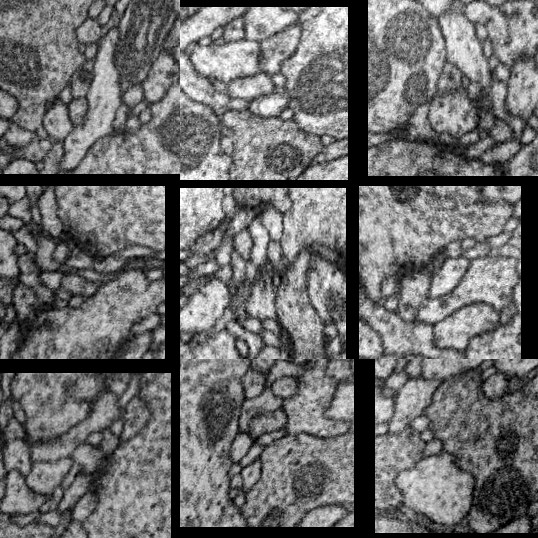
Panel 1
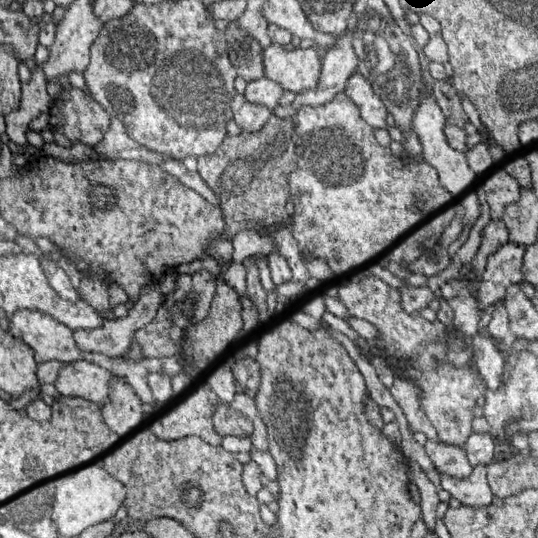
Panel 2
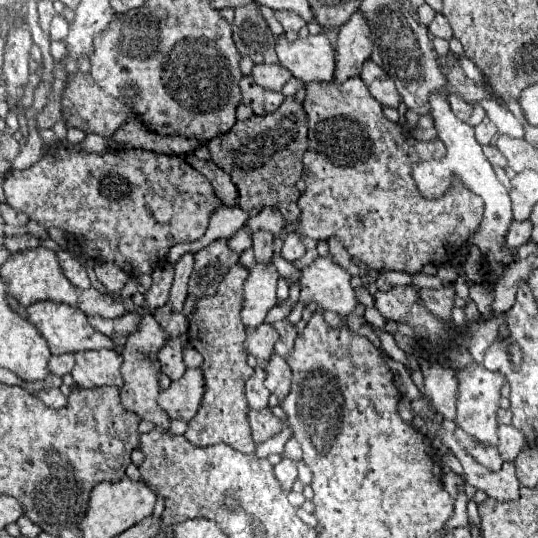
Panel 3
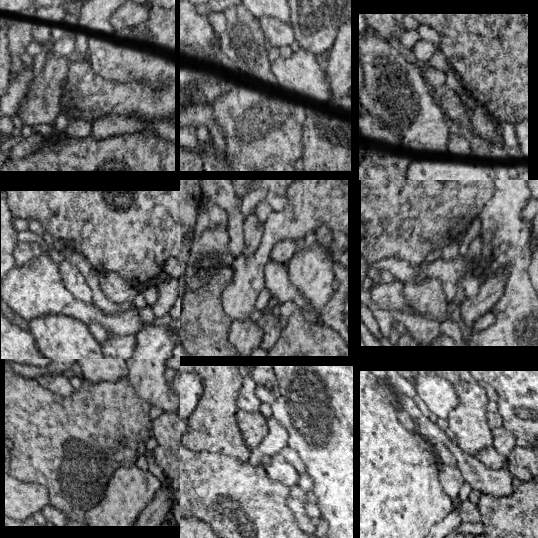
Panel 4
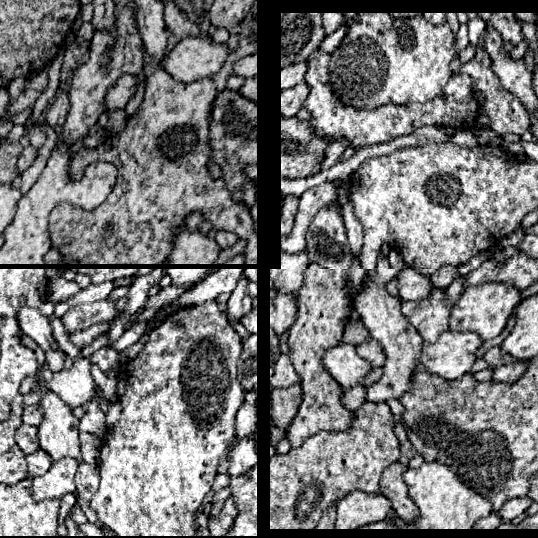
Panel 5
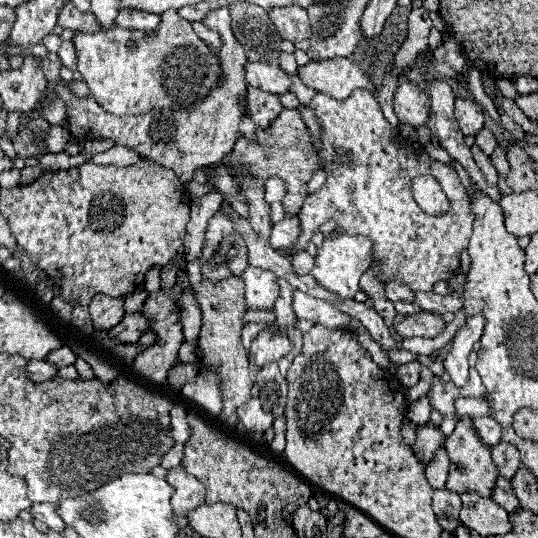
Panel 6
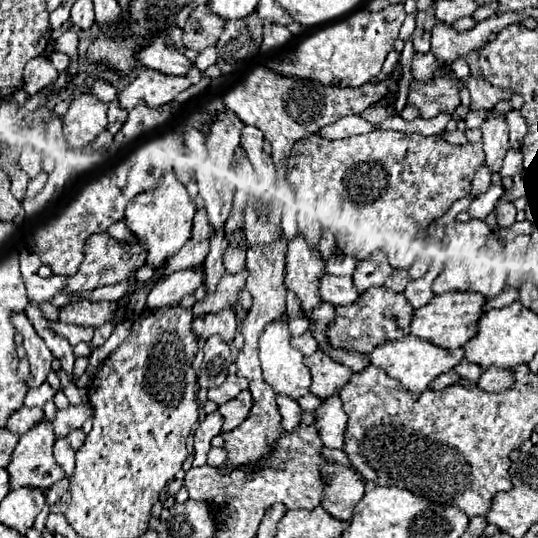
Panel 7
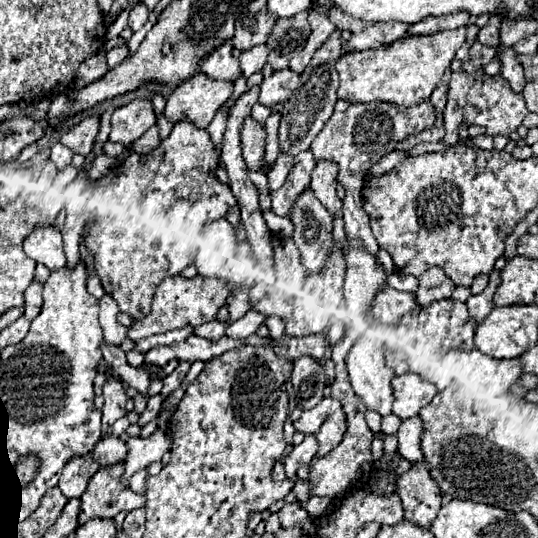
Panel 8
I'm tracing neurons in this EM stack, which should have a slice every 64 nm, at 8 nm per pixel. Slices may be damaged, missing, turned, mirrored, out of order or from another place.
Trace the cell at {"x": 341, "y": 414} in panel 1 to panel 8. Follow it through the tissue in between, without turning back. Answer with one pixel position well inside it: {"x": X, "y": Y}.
{"x": 367, "y": 371}

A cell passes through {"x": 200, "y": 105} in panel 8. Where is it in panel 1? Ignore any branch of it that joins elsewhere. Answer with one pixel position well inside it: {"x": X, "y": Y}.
{"x": 224, "y": 64}

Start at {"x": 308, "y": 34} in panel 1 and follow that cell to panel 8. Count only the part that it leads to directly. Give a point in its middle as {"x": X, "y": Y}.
{"x": 406, "y": 73}

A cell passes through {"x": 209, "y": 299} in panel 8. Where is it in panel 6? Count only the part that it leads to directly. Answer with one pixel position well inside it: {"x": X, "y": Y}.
{"x": 394, "y": 290}

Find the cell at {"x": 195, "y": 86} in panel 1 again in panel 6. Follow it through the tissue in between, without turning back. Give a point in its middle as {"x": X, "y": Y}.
{"x": 381, "y": 5}

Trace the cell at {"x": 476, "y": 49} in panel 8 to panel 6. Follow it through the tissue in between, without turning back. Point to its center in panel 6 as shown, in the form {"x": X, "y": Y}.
{"x": 190, "y": 140}

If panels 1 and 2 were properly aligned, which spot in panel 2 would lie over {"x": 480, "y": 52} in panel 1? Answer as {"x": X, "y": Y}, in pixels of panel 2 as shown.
{"x": 49, "y": 59}

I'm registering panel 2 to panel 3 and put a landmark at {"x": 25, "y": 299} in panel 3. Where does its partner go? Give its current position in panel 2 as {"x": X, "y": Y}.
{"x": 10, "y": 308}

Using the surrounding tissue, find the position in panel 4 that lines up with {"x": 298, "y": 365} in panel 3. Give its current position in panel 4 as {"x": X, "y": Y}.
{"x": 283, "y": 374}

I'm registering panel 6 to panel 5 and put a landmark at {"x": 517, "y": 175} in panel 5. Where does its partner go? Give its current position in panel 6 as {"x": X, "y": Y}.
{"x": 34, "y": 201}

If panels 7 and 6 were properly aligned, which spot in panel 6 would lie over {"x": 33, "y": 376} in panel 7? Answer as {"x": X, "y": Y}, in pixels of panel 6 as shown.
{"x": 464, "y": 384}

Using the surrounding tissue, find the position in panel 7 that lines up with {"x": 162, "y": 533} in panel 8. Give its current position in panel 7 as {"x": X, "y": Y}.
{"x": 84, "y": 507}

